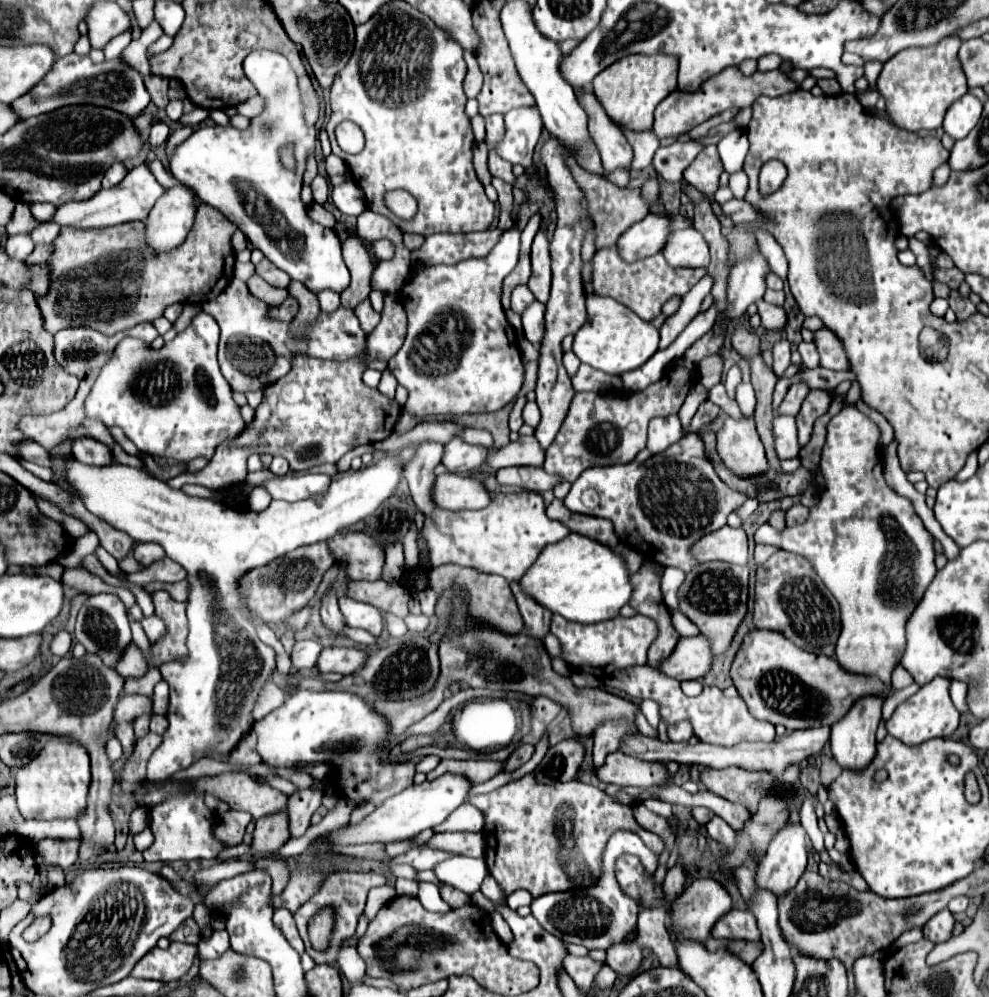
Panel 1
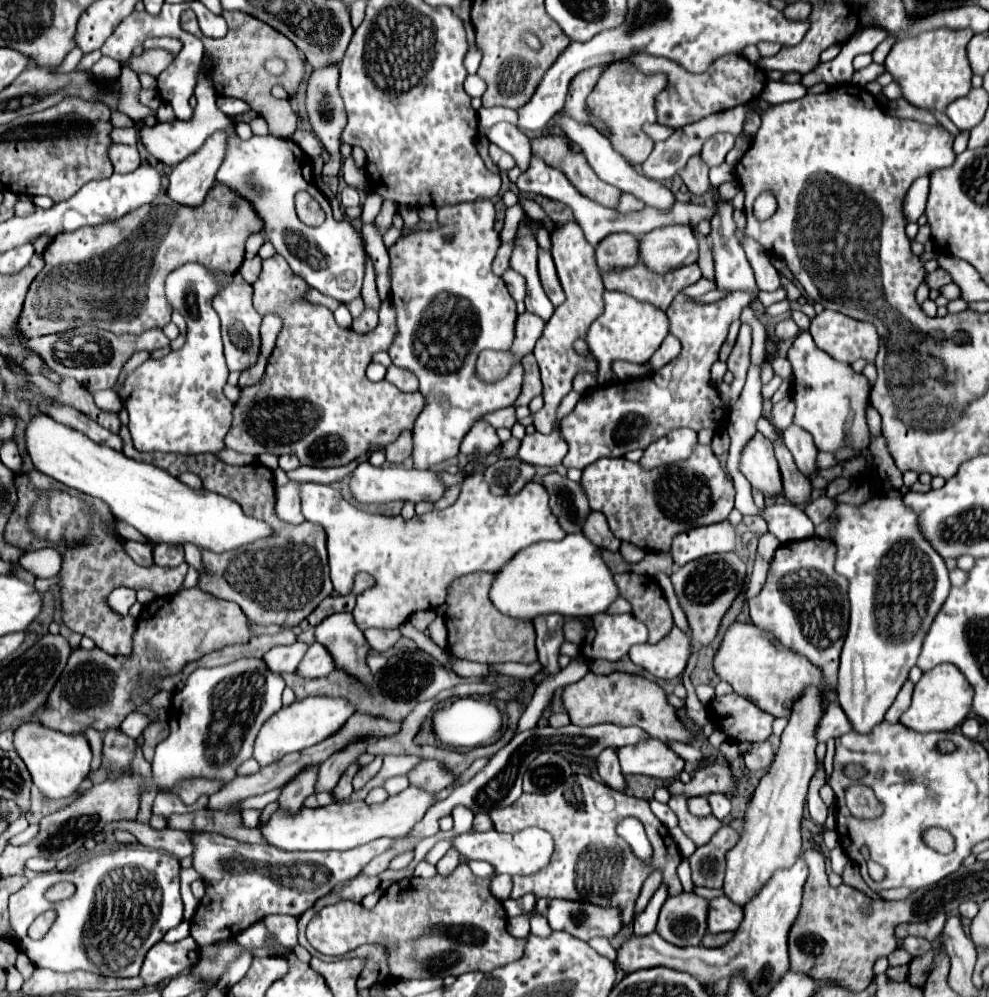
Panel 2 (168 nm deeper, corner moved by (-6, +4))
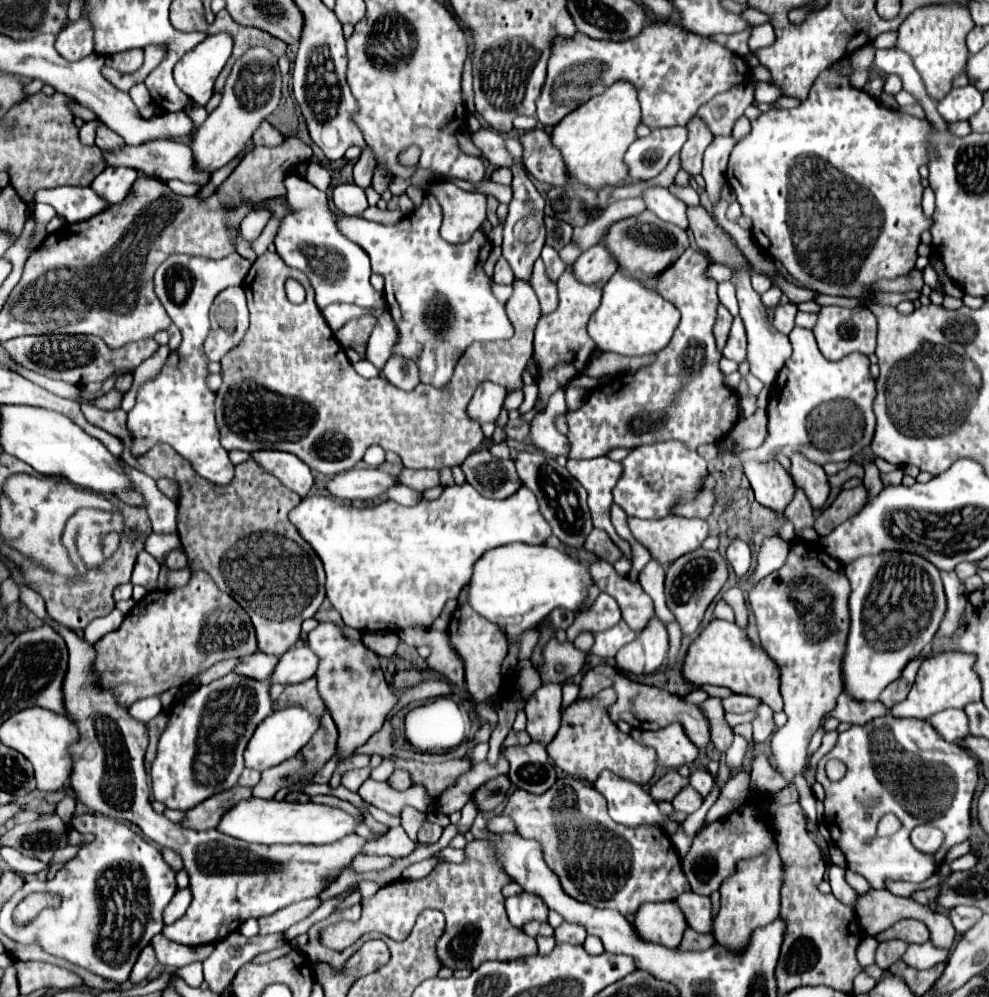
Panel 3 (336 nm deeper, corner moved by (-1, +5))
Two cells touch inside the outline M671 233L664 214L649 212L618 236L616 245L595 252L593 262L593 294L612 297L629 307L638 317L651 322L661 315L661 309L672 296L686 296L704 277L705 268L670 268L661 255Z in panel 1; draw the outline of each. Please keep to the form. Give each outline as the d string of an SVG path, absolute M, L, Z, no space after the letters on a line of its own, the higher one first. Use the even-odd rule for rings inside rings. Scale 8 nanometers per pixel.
M649 212L618 236L615 245L618 256L626 263L634 263L661 253L669 233L666 216Z
M615 246L595 252L592 262L593 294L612 297L648 322L661 315L661 309L670 297L686 296L707 273L705 268L670 268L661 253L626 263L618 256Z

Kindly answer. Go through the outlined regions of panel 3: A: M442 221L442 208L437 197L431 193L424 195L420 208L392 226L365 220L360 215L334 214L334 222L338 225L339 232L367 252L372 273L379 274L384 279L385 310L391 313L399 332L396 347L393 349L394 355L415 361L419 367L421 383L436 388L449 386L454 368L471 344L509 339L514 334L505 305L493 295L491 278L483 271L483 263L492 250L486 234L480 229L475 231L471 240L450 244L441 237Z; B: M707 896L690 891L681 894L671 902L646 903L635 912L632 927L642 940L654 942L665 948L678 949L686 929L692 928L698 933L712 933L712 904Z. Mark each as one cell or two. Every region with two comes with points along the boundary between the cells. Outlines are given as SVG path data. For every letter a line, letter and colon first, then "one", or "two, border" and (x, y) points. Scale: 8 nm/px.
A: one
B: two, border (673, 901), (681, 910), (687, 927)

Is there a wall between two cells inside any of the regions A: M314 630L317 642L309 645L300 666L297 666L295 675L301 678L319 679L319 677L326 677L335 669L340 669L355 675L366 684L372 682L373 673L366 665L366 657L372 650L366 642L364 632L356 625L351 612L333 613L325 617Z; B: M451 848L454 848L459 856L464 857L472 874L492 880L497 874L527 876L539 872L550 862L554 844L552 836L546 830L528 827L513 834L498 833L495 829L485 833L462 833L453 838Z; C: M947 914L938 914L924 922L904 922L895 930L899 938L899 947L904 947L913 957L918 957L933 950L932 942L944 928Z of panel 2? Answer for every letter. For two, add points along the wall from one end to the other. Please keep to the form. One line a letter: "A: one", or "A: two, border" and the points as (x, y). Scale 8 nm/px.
A: two, border (316, 642), (319, 642), (327, 650), (337, 668)
B: two, border (467, 862), (473, 859), (486, 860), (497, 873)
C: two, border (899, 940), (909, 935), (918, 935), (931, 942)

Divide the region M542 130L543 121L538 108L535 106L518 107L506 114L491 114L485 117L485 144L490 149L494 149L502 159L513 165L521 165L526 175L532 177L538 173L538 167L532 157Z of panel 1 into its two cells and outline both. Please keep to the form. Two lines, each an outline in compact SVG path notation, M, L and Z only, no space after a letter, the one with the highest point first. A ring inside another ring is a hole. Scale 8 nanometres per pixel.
M535 106L518 107L503 114L505 134L494 150L502 159L521 165L526 175L538 173L532 157L543 130L541 113Z
M491 114L485 117L485 144L494 149L502 141L505 134L505 121L503 114Z

